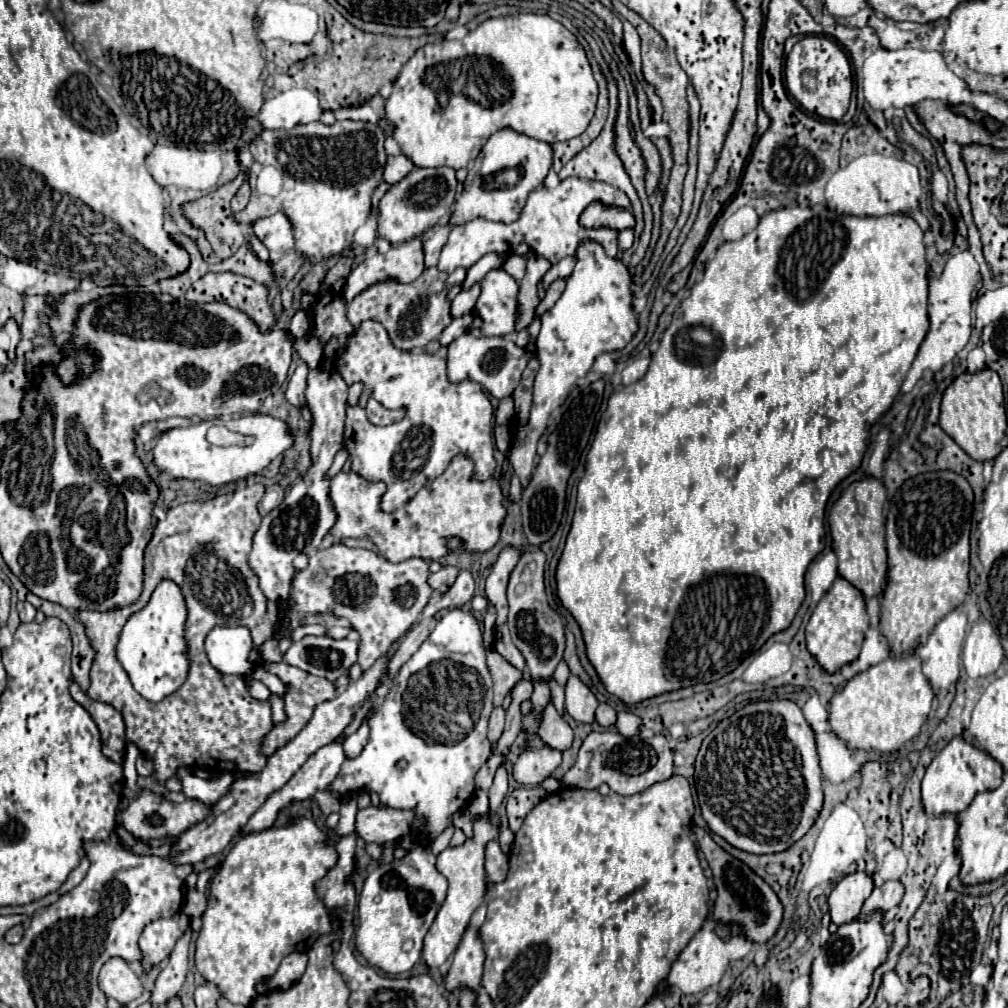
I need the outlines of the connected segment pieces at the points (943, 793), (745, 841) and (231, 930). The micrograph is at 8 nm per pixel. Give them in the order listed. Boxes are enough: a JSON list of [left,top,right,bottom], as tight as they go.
[[922,736,1004,814],[694,700,822,854],[196,818,336,1006]]

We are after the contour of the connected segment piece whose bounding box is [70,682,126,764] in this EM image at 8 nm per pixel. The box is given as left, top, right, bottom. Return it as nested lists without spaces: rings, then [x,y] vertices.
[[[72,682],[70,686],[70,694],[76,702],[80,702],[88,714],[92,716],[92,720],[96,722],[100,734],[102,734],[102,752],[104,756],[108,756],[110,760],[122,764],[124,762],[124,754],[126,754],[126,738],[124,738],[124,720],[122,714],[116,712],[112,706],[90,700],[76,682]]]

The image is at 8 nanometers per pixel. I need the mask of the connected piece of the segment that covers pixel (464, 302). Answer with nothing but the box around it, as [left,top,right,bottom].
[452,282,480,318]

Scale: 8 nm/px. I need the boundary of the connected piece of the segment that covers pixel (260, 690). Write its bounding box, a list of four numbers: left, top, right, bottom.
[248,680,270,702]

